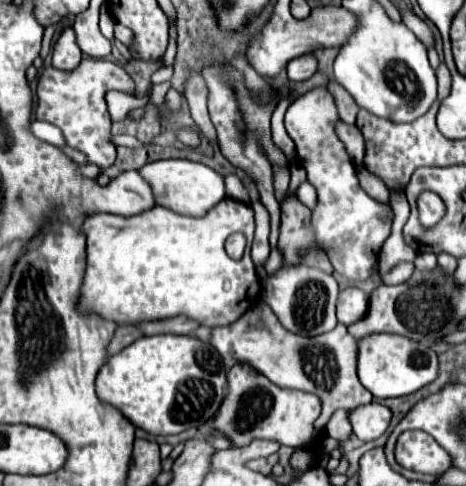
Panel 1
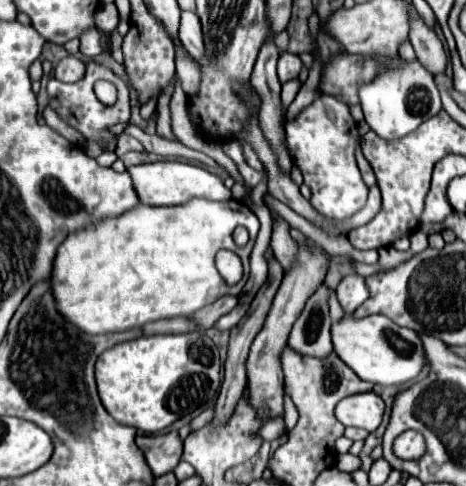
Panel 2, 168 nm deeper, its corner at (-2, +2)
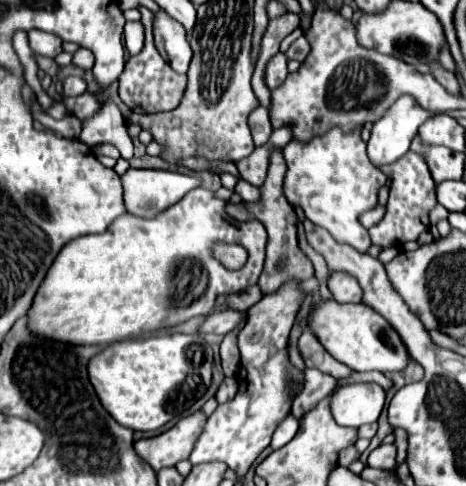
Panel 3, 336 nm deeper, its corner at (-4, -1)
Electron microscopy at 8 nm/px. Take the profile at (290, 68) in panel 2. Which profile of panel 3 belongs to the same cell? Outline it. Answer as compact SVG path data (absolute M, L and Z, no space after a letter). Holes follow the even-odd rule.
M278 53L270 59L266 67L266 85L276 89L280 87L280 83L284 83L286 77L288 77L288 57L284 53Z

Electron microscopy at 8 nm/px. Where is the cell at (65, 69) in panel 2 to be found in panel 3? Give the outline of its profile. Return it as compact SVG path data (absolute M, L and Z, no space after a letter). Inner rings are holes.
M66 77L62 81L62 87L64 87L64 95L82 95L88 85L82 77Z

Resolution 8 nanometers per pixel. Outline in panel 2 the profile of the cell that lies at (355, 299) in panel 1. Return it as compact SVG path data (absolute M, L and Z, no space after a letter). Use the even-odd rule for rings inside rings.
M350 274L342 278L342 282L336 288L338 302L346 314L352 314L366 298L368 298L368 288L364 284L364 278L358 274Z

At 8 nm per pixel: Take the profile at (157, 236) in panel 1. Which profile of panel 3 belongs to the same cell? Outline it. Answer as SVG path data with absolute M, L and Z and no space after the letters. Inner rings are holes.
M198 187L152 219L124 213L104 233L84 235L64 245L34 297L34 303L28 311L28 323L36 335L60 339L64 343L108 345L128 337L138 337L140 333L158 331L168 323L168 319L172 319L172 325L176 325L198 315L208 315L214 309L218 295L244 291L246 287L258 283L264 265L264 247L266 231L260 221L252 219L246 223L246 227L230 223L226 215L226 201L218 199L214 191ZM214 243L244 245L248 251L246 265L238 271L226 269L212 255Z

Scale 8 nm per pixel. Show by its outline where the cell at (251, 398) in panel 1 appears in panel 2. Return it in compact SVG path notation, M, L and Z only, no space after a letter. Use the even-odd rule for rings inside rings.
M300 246L298 262L294 264L294 268L290 272L284 274L282 286L280 286L280 290L278 290L278 294L274 298L274 304L272 304L268 316L266 316L264 328L260 330L260 334L252 342L248 364L246 364L246 368L248 368L248 386L250 386L250 402L258 408L258 416L262 420L270 420L270 418L274 418L278 414L280 416L284 414L284 406L282 406L284 374L282 374L282 366L280 366L280 354L288 344L288 334L290 334L296 318L300 316L306 300L316 292L318 284L324 280L326 262L328 262L328 256L314 254L308 248Z

